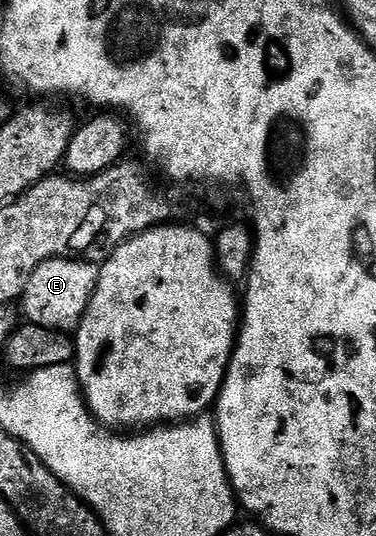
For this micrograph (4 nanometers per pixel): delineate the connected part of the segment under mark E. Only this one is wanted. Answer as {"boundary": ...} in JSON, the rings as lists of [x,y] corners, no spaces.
{"boundary":[[[49,259],[33,272],[19,302],[23,304],[24,319],[33,325],[70,333],[87,312],[88,304],[99,281],[100,265],[83,260]]]}

